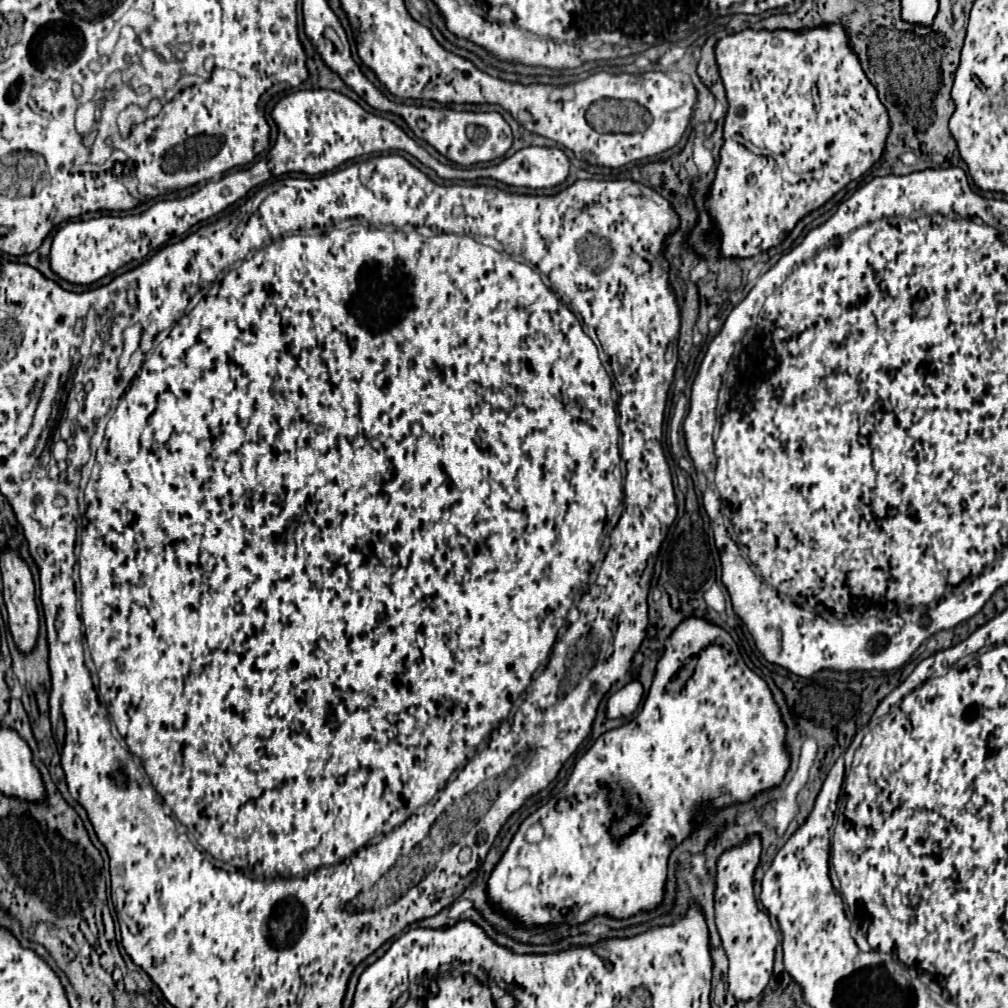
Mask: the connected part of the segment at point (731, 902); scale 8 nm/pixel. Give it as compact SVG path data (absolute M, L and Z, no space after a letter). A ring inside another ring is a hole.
M750 834L738 846L724 850L716 862L716 890L714 890L716 926L726 956L730 960L728 990L736 1000L744 1002L762 996L764 988L768 986L768 980L772 978L774 950L778 946L778 938L770 924L770 918L766 912L758 908L752 892L752 876L760 862L760 852L762 852L762 838L758 834Z

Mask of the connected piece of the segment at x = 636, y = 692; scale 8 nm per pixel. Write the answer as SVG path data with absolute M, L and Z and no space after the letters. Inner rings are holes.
M638 680L628 682L624 688L620 688L618 692L614 692L608 698L606 716L608 718L626 718L626 716L634 714L638 704L640 704L640 700L642 700L642 696L644 696L642 684Z

